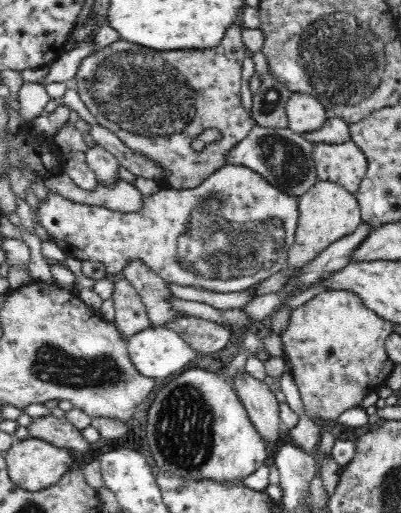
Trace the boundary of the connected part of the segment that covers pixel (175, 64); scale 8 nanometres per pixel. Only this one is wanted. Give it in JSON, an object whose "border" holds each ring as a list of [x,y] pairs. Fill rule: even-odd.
{"border":[[[231,24],[225,30],[221,44],[207,50],[191,48],[161,52],[119,38],[81,60],[75,74],[77,92],[99,125],[115,132],[117,138],[134,152],[144,154],[167,169],[167,184],[163,187],[181,190],[198,188],[209,176],[226,166],[227,152],[237,142],[241,142],[254,125],[248,109],[246,87],[243,85],[245,78],[241,75],[242,62],[247,52],[247,47],[241,39],[241,30],[239,25]],[[209,128],[217,128],[221,132],[221,138],[206,144],[200,152],[195,151],[191,142]]]}

